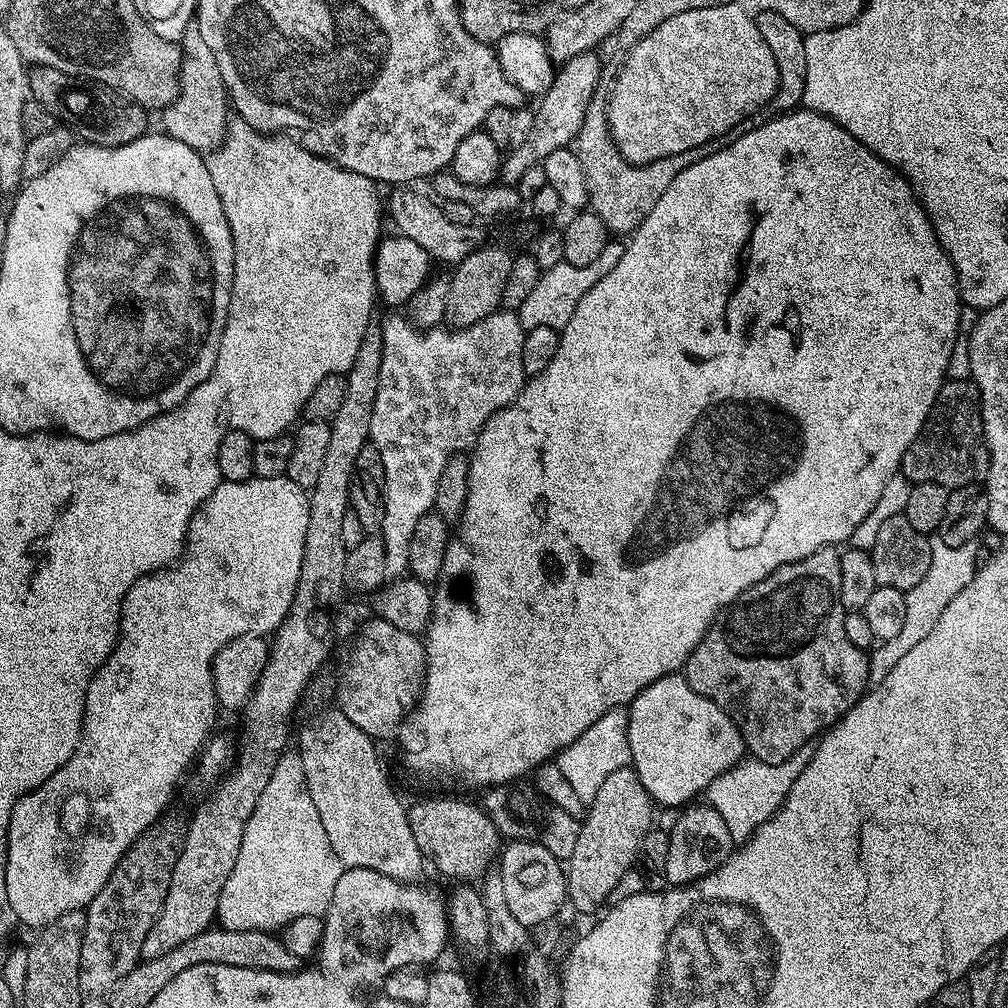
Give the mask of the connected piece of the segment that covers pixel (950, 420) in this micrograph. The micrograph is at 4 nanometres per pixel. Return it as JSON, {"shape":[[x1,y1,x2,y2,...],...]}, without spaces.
{"shape":[[953,378,945,379,944,385,938,390,938,398,934,402,934,406,930,410,930,414,926,418,926,422,922,426,922,430,918,434,918,438,914,438,914,442,910,442,910,446,906,450,906,454,900,463,899,475,904,476,913,485,921,484,922,482,934,482,938,486,946,489,961,488,967,484,980,484,988,475,988,443,984,437,984,427,982,426,982,410,980,409,980,391,978,386,973,384,971,379,952,380]]}

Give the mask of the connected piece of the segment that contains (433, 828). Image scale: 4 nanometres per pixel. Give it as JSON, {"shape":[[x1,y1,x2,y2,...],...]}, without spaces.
{"shape":[[432,796,409,807,411,833,425,861,444,876,458,882,479,881,495,863,502,848,502,837,492,817,477,803,455,800,452,796]]}

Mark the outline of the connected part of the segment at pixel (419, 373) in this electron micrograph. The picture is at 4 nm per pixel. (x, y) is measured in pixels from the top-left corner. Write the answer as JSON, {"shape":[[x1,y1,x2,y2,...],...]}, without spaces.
{"shape":[[501,310,482,318,482,322,474,322,469,328,449,330,447,327,429,328,416,327,407,315,392,316,385,324,379,325,382,338,382,370,378,370,378,390,374,398,374,414,370,414,370,443,380,451,382,470,384,471,384,517,379,535,385,544,385,574,388,578,400,578,408,572,410,558,410,534,414,534,414,526,418,526,418,518,433,511,438,494,438,478,442,478,442,470,446,470,446,462,451,456,464,454,475,445,486,422,500,409,516,400,516,395,523,390,526,377,522,370,522,342,525,328,520,324,520,317,515,311]]}

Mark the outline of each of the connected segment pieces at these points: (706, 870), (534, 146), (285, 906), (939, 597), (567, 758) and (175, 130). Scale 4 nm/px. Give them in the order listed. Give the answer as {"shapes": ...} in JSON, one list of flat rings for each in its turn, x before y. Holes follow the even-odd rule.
{"shapes":[[[700,802,695,806,685,807,680,814,676,825,668,832,670,854,666,854,666,878,672,886,683,886,701,880,720,864,725,864,734,851,732,835,730,830,726,830,726,822,722,814,718,814,718,810],[696,806,697,808,692,808]],[[591,51,570,58,553,75,551,84,543,89,538,100,540,105,535,105,532,113,530,134,526,134,526,142,515,145,503,157,500,180,504,184,514,186,528,168,543,165,550,150,562,150,575,141,578,130,582,130,582,118,586,118,586,110,599,89,596,87,600,84,600,60,596,55,595,51]],[[285,750,280,753,278,766,274,766,274,774,270,774,266,790,262,790,262,798,258,798,258,806,254,806,254,814,250,814,250,822,246,822,246,830,242,830,238,862,234,862,234,870,230,870,230,878,226,878,226,886,222,886,216,920,219,927,226,930,275,933,283,930,296,918,307,915,323,917,330,906,330,898,334,898,334,886,338,886,338,878,342,878,344,870,345,866,338,860,338,855,334,854,318,816,318,809,310,798,300,753]],[[936,534,931,537,931,541,930,570,926,570,926,575,923,576,922,582,918,582,918,586,914,586,909,592,904,593,906,622,902,625,901,632,895,638,879,641,871,649,868,656,869,685,875,686,883,682,886,674,890,674,890,670,894,670,894,666,898,666,898,661,913,646,918,646,918,642,922,642,922,638,926,638,926,634,930,634,930,630,934,630,938,618,942,618,942,610,946,610,946,606,950,606,954,594,960,593,974,578,978,567,976,555,980,552,979,543,976,540,966,542,962,546,946,546,946,542,942,542,940,535]],[[627,707,612,708,586,734,582,734,570,746,566,746,555,757,554,763,562,770,562,778,570,782,574,794,582,798,585,806,592,803,593,798,598,794,598,786,606,782,609,774,614,774,614,770,627,768,630,764,628,755,628,710]],[[189,26,179,41,182,62,180,63,180,92,174,102,163,109,163,131,169,136,186,142,194,151,201,154,211,153,224,141,230,119,230,101,228,91,224,88,222,74,218,70,218,61,210,46,202,38,195,26]]]}

